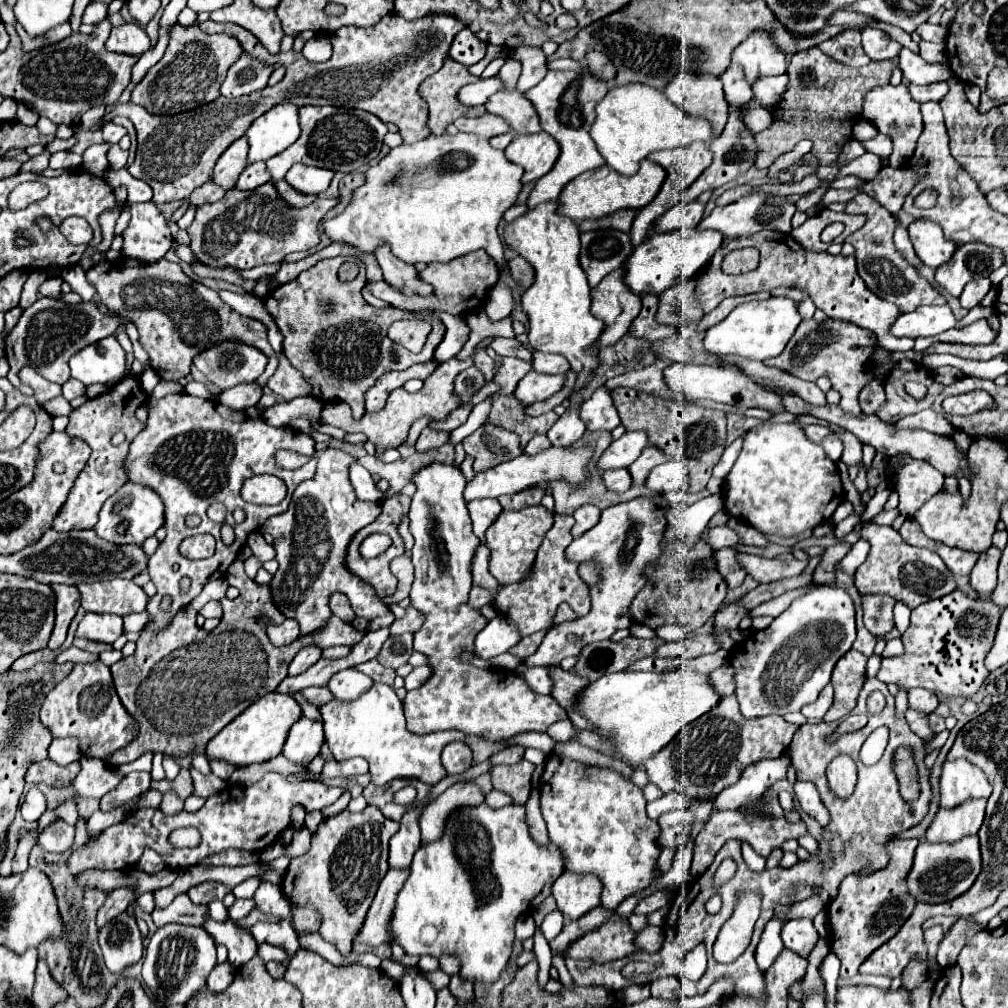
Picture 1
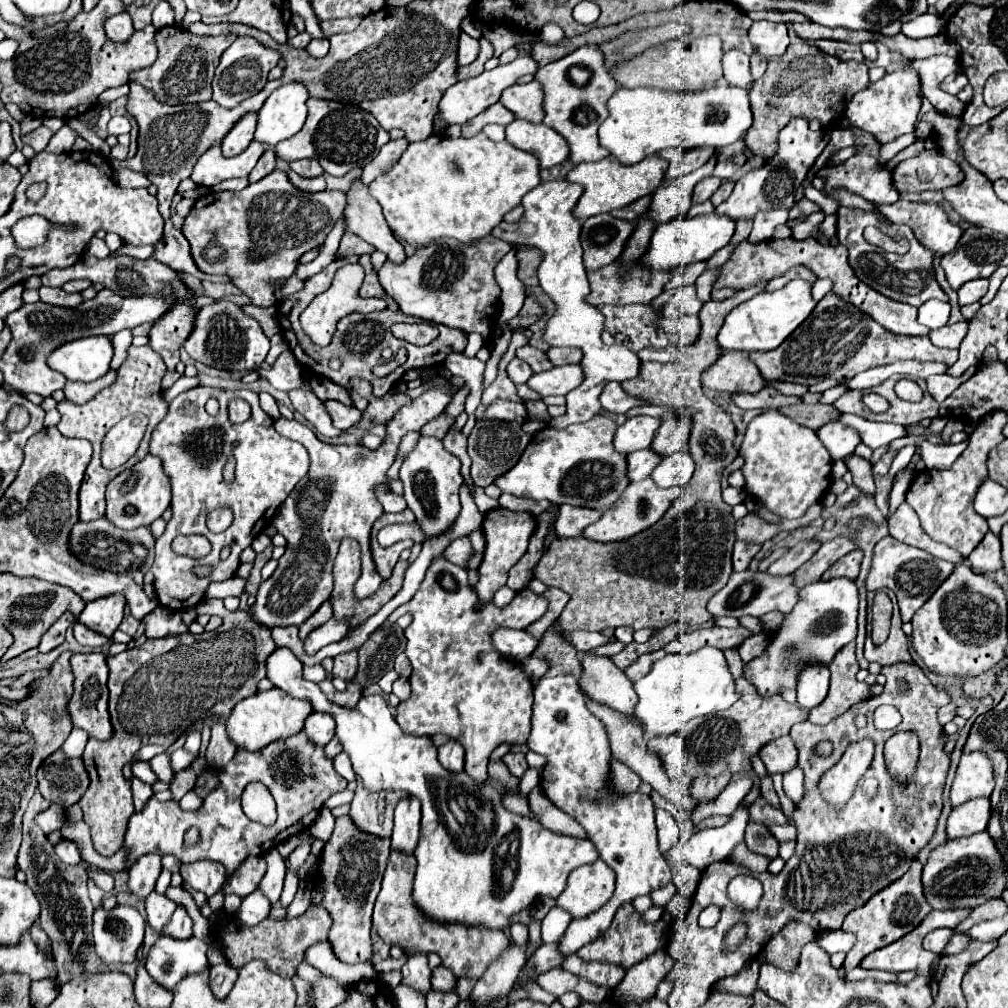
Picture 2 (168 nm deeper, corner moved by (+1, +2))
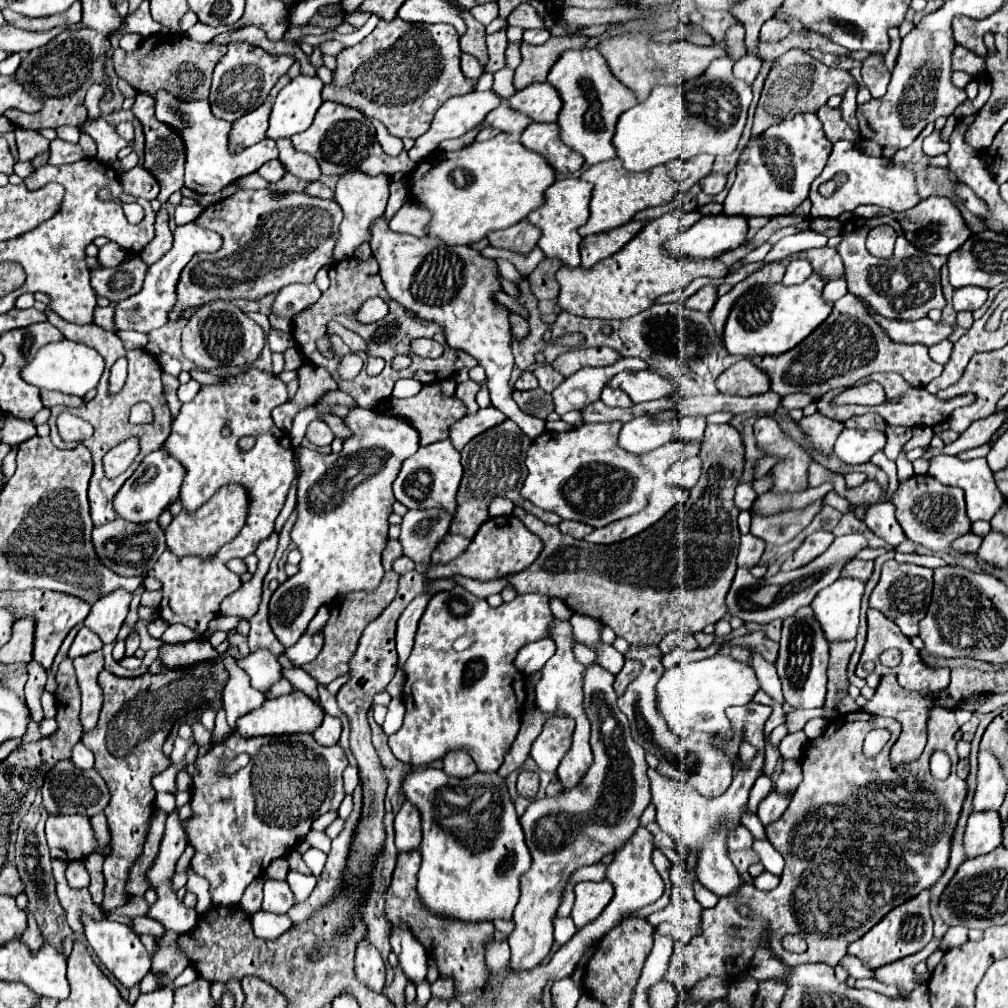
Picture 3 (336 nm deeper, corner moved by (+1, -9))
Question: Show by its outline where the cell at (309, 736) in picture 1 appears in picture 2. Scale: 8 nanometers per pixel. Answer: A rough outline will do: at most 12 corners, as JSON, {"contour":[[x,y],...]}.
{"contour":[[315,711],[303,729],[315,745],[327,745],[335,735],[335,719]]}

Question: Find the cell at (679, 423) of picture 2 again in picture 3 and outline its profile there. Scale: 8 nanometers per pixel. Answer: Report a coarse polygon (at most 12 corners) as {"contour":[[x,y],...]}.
{"contour":[[681,416],[673,440],[695,442],[703,438],[705,418]]}

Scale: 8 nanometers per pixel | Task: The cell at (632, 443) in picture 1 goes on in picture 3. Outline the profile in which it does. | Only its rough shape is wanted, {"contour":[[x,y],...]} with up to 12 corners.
{"contour":[[649,416],[623,424],[619,446],[643,454],[673,438],[669,422]]}

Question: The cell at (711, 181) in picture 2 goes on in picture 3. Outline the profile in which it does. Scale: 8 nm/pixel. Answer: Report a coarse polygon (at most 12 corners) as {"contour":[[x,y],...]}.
{"contour":[[709,174],[701,182],[701,190],[709,196],[725,188],[723,174]]}

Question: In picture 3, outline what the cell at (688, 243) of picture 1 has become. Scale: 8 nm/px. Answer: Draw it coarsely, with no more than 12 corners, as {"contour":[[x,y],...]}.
{"contour":[[703,216],[667,240],[671,256],[715,260],[745,242],[747,220]]}

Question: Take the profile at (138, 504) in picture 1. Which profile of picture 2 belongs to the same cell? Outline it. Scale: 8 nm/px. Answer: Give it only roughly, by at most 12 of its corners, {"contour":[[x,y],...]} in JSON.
{"contour":[[155,455],[107,485],[105,517],[121,529],[151,525],[171,503]]}

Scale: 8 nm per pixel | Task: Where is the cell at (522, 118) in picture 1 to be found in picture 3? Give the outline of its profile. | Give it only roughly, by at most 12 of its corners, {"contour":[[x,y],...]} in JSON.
{"contour":[[531,84],[507,104],[533,122],[557,122],[555,88]]}

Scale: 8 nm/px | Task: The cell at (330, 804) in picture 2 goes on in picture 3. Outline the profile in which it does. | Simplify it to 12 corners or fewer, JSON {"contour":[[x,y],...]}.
{"contour":[[337,810],[321,814],[313,830],[325,830],[339,816]]}

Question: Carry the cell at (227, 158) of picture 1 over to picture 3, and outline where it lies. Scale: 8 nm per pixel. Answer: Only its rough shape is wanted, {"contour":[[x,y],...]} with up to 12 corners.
{"contour":[[271,100],[233,122],[229,152],[265,138]]}

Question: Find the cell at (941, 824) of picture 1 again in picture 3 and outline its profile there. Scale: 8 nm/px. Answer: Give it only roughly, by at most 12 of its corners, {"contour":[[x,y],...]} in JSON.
{"contour":[[973,812],[963,850],[967,858],[1001,844],[997,812]]}

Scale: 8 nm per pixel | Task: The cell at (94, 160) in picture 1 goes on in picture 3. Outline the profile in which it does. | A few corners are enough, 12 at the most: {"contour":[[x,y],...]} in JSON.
{"contour":[[103,118],[79,126],[97,142],[97,160],[113,164],[123,142]]}

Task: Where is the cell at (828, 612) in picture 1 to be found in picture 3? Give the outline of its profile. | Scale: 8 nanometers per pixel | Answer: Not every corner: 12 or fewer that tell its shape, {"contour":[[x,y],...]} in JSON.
{"contour":[[839,578],[811,602],[829,642],[853,640],[865,584]]}

